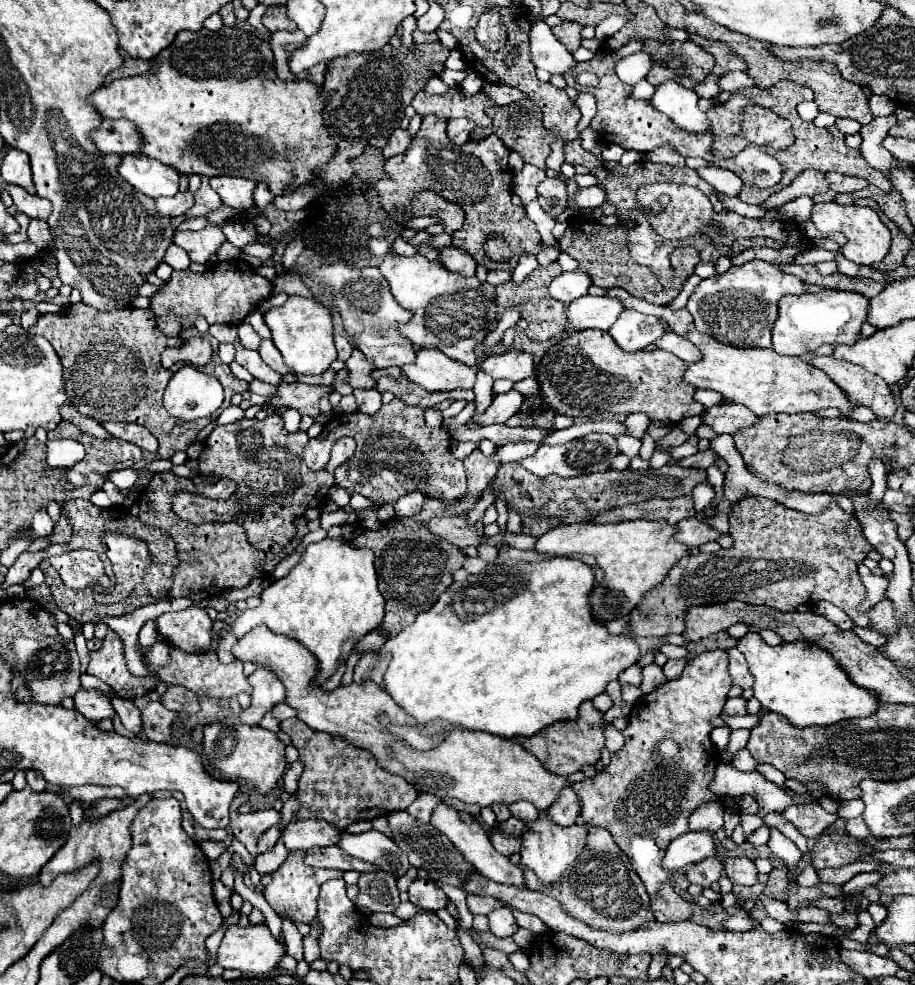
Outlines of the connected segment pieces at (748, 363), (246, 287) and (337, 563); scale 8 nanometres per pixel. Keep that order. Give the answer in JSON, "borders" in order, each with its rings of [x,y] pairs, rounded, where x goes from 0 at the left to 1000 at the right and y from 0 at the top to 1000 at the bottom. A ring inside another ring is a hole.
{"borders":[[[[663,293],[661,299],[670,299],[681,306],[684,314],[694,314],[701,318],[716,320],[727,324],[736,338],[753,344],[764,356],[766,366],[753,369],[746,379],[746,387],[762,395],[781,395],[790,401],[795,409],[810,409],[821,419],[840,421],[840,419],[875,419],[875,417],[895,417],[902,413],[915,413],[919,417],[930,417],[934,411],[921,401],[921,397],[904,383],[904,379],[880,369],[875,362],[856,362],[845,354],[808,354],[790,350],[760,334],[751,314],[733,316],[727,310],[714,310],[705,305],[692,302],[681,293]]],[[[266,263],[257,265],[242,265],[224,277],[209,277],[209,275],[189,275],[187,283],[176,289],[176,293],[165,302],[163,316],[167,324],[185,342],[193,342],[202,332],[211,332],[217,322],[226,324],[226,328],[244,328],[244,330],[261,330],[268,320],[272,320],[281,306],[296,299],[296,285],[281,279],[274,269]]],[[[355,545],[331,559],[329,570],[314,586],[301,590],[285,602],[285,614],[281,618],[268,618],[257,626],[252,643],[263,649],[277,637],[292,635],[298,643],[327,651],[346,669],[346,685],[340,695],[349,697],[381,669],[388,653],[414,637],[419,616],[421,608],[412,598],[405,559],[386,557],[377,547]]]]}

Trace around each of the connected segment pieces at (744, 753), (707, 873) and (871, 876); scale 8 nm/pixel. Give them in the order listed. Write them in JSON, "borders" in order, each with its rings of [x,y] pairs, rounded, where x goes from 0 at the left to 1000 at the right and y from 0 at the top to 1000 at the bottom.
{"borders":[[[[810,760],[803,771],[799,773],[799,777],[808,783],[825,783],[827,781],[827,773],[821,769],[821,764],[816,760]]],[[[784,870],[768,872],[768,874],[755,878],[755,880],[749,884],[751,892],[753,892],[755,896],[760,896],[760,898],[766,898],[766,901],[777,901],[777,896],[786,894],[788,886],[790,886],[790,878],[788,878],[788,874],[786,874]]],[[[939,886],[921,898],[926,908],[937,908],[950,898],[957,898],[963,892],[962,886]]]]}

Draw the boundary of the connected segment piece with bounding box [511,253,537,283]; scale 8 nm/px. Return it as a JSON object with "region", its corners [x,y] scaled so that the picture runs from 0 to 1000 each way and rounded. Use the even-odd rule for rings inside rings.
{"region":[[[572,257],[569,261],[567,261],[567,269],[561,273],[561,285],[563,287],[569,287],[583,273],[587,273],[587,263],[585,263],[585,259],[576,259],[576,257]]]}

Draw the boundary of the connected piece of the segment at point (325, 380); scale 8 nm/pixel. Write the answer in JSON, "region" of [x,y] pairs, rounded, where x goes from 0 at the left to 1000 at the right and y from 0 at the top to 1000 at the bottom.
{"region":[[[360,375],[360,377],[355,377],[353,381],[329,381],[329,383],[325,383],[329,389],[336,389],[336,391],[364,391],[364,387],[366,387],[366,377],[364,375]]]}

